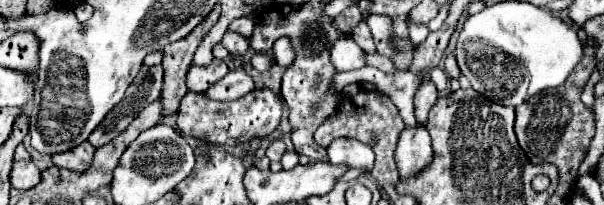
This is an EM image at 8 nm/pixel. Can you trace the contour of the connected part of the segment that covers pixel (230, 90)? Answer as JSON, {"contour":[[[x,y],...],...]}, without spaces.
{"contour":[[[244,70],[228,72],[220,82],[216,82],[206,96],[212,100],[238,100],[256,88],[254,80]]]}

